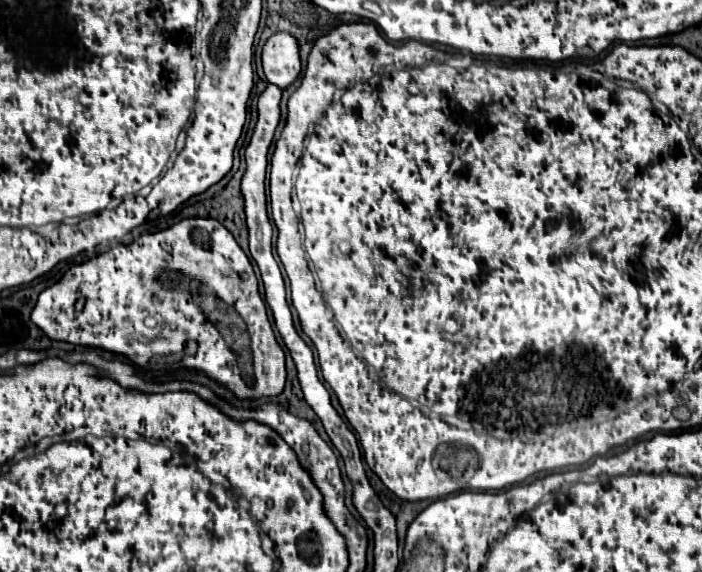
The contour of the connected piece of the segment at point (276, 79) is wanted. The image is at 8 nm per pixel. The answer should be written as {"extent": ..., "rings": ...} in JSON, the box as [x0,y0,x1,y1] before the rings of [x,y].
{"extent":[262,33,302,89],"rings":[[[274,33],[262,47],[262,69],[266,81],[286,89],[302,71],[298,41],[290,33]]]}

